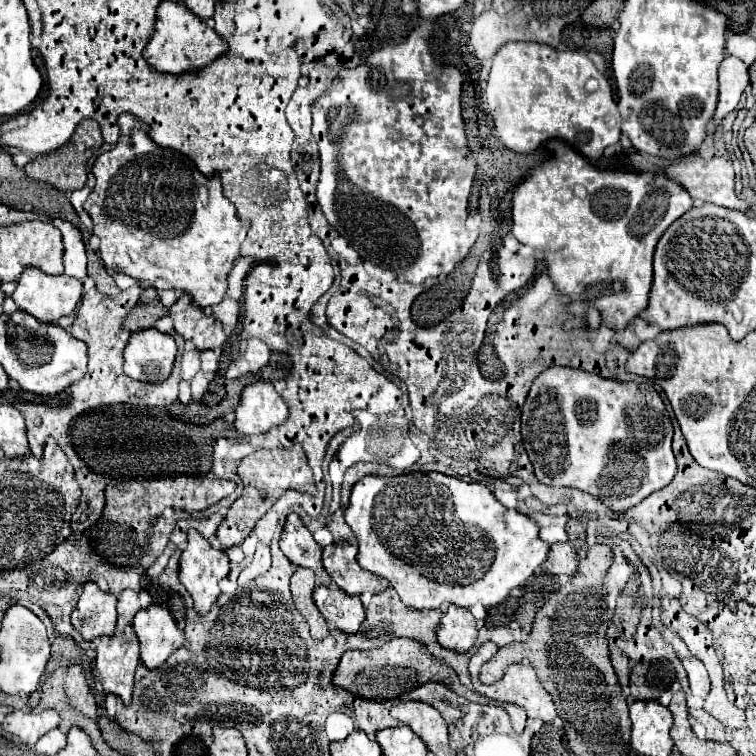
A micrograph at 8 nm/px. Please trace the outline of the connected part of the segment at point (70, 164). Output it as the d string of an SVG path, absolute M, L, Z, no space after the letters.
M85 119L85 121L81 121L81 125L75 129L73 137L63 147L59 147L53 153L41 155L41 157L33 159L31 163L27 163L25 173L31 179L45 181L45 183L53 185L59 191L77 191L77 189L81 189L85 185L87 173L89 173L87 171L89 159L101 149L101 145L103 145L103 137L101 137L101 131L99 131L99 123L93 121L93 119Z

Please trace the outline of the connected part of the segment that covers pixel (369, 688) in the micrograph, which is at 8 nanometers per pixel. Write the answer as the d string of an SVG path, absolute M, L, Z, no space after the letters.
M395 638L386 642L383 647L371 651L345 651L331 683L353 693L359 699L389 701L431 681L431 663L433 667L437 667L437 675L433 675L433 681L443 683L445 677L455 677L453 669L445 661L429 654L425 645L409 638Z

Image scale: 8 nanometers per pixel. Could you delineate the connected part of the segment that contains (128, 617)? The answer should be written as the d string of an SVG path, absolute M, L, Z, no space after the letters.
M125 589L121 595L119 595L119 603L117 603L117 611L119 611L119 619L117 619L117 629L123 631L135 617L135 613L141 609L139 605L139 597L135 591L131 589Z

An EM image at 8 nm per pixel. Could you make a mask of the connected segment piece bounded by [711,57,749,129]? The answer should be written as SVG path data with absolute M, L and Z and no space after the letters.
M727 57L719 67L719 103L711 119L711 127L721 127L723 119L737 107L745 87L749 85L749 73L741 59Z

